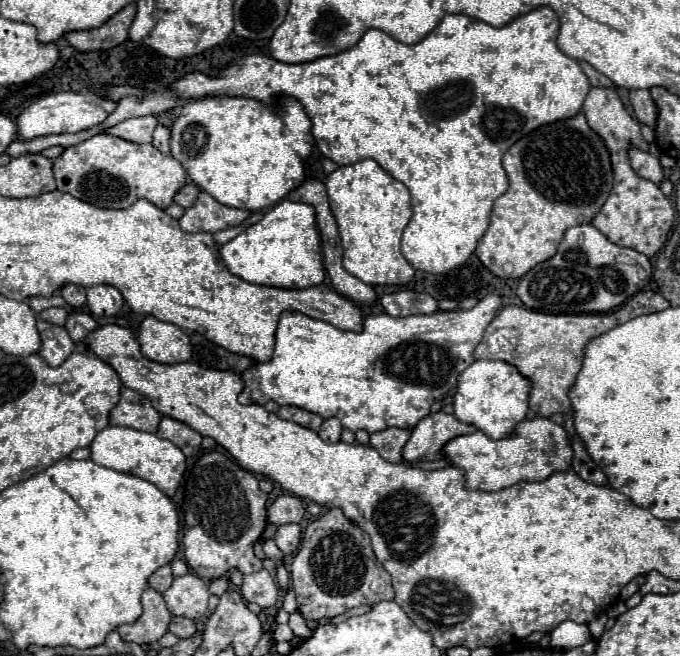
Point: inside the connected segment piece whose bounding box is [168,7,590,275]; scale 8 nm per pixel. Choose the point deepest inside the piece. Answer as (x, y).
(438, 115)

